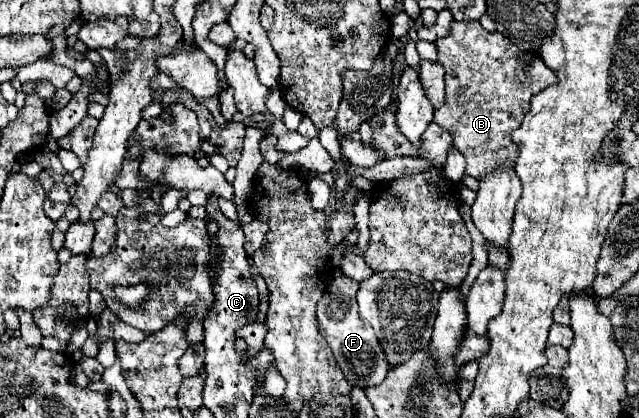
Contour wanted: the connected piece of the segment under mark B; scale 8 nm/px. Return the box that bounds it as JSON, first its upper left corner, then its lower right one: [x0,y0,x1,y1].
[433,22,557,178]

